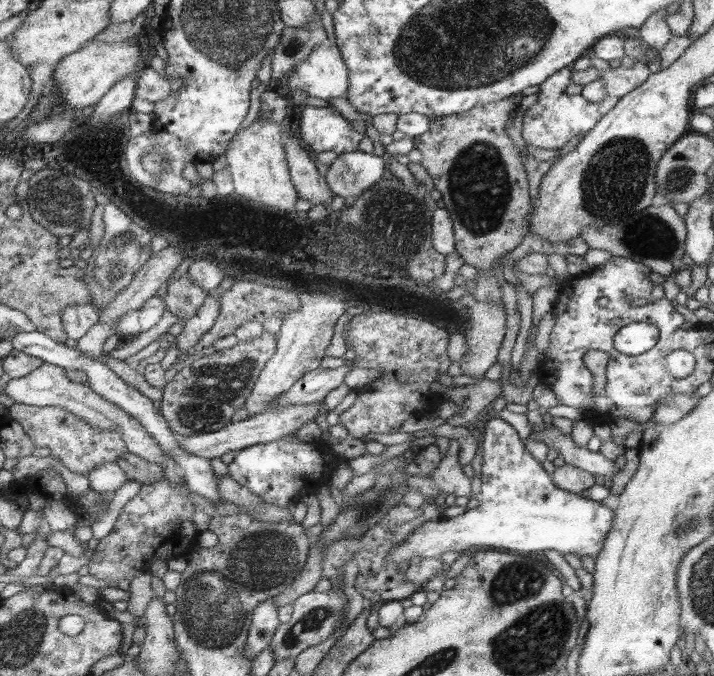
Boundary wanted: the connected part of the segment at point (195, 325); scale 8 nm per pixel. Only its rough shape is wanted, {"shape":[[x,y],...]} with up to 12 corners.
{"shape":[[207,295],[176,336],[176,348],[191,349],[214,326],[219,301]]}

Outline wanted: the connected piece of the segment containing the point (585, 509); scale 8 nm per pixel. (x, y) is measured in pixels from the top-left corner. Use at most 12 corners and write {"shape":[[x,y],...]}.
{"shape":[[501,418],[482,491],[387,564],[477,549],[598,556],[616,514],[558,489]]}

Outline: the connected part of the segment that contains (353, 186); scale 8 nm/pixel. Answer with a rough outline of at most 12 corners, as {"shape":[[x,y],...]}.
{"shape":[[340,154],[326,172],[335,196],[360,196],[388,175],[388,156]]}

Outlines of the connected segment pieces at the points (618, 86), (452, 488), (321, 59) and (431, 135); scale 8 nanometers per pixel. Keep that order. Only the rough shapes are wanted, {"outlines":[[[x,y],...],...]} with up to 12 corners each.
{"outlines":[[[648,64],[598,72],[607,95],[618,100],[646,82]],[[458,440],[430,476],[406,476],[424,499],[468,497],[471,481],[458,463]],[[335,45],[318,46],[288,86],[328,101],[348,98],[348,70]],[[522,94],[431,119],[413,138],[485,271],[529,230]]]}

